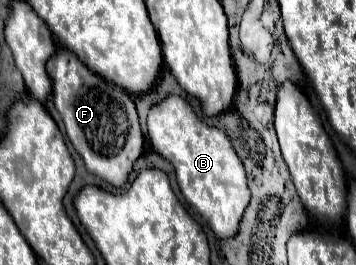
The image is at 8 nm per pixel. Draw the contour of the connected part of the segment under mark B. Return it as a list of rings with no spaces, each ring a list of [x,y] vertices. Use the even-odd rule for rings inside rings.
[[[168,96],[148,112],[148,134],[154,150],[170,160],[176,170],[178,186],[190,204],[212,228],[216,238],[236,236],[240,218],[250,202],[244,166],[236,156],[228,136],[216,126],[204,124],[192,106],[180,96]]]

